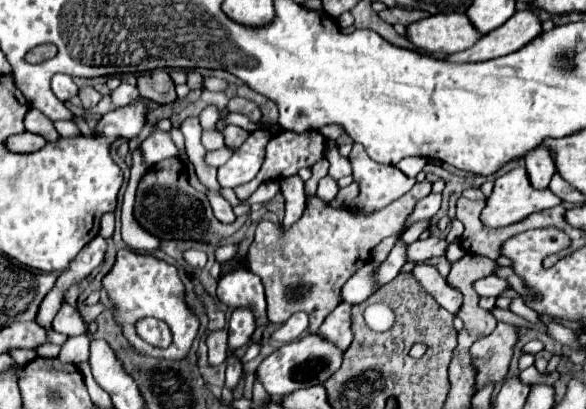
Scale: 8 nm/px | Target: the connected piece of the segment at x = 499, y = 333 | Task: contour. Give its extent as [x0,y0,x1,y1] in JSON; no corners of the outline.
[471,322,517,392]

